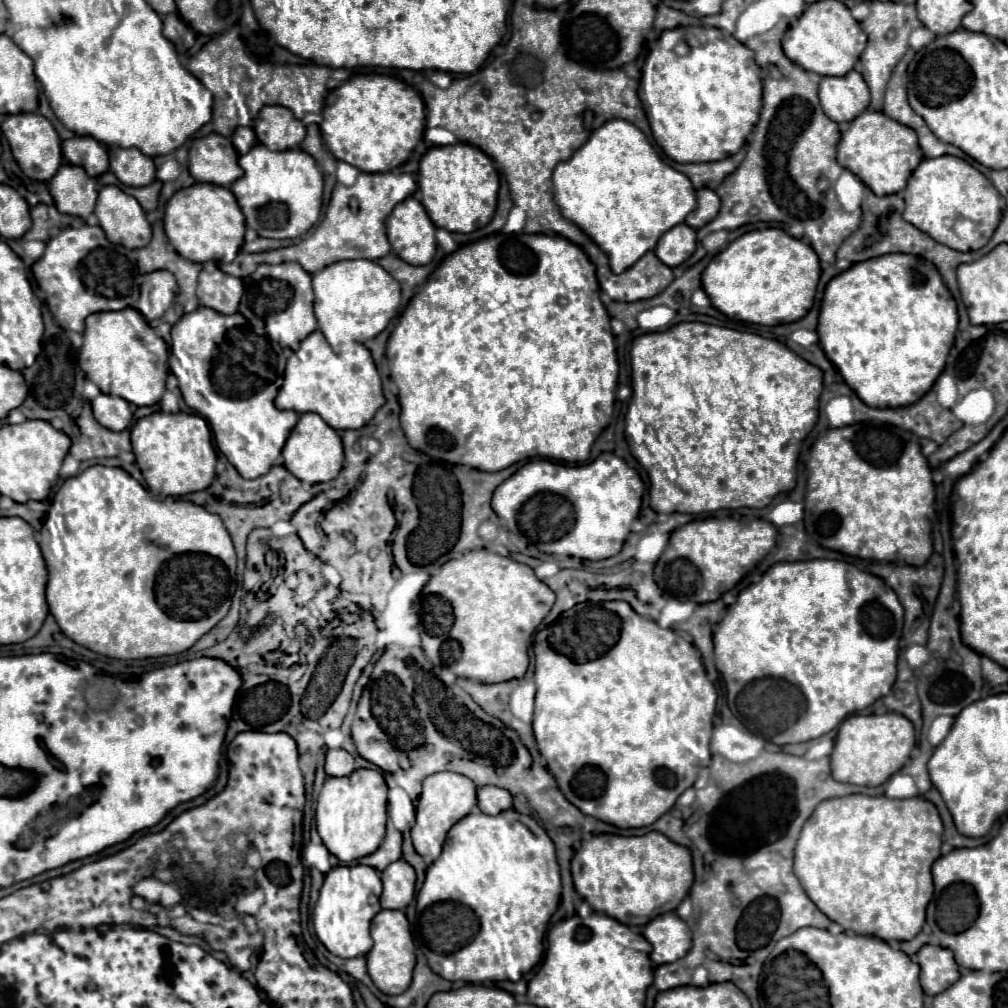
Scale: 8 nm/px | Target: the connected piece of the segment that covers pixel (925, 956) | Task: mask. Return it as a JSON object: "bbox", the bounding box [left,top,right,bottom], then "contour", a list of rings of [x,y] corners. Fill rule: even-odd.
{"bbox":[916,944,960,996],"contour":[[[926,944],[916,954],[916,962],[922,968],[920,984],[926,996],[936,996],[938,992],[944,992],[960,978],[958,964],[948,948]]]}

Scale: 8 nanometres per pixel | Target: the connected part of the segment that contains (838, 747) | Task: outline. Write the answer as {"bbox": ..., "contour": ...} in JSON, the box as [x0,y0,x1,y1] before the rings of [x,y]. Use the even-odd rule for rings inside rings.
{"bbox":[830,712,914,786],"contour":[[[888,712],[882,716],[848,716],[840,724],[834,752],[830,756],[832,776],[838,782],[848,782],[856,786],[880,786],[906,764],[914,744],[914,726],[902,714]]]}

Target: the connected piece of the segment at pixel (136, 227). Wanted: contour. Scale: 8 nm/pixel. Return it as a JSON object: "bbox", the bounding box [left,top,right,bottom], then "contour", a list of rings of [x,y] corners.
{"bbox":[94,186,152,248],"contour":[[[104,186],[98,192],[94,214],[112,244],[142,248],[152,238],[146,212],[136,198],[124,194],[118,186]]]}

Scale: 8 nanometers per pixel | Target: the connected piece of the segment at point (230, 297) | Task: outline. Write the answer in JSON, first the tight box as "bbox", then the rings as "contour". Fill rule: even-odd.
{"bbox":[196,268,244,314],"contour":[[[218,268],[214,272],[202,270],[198,276],[196,294],[198,294],[202,306],[214,308],[216,312],[222,312],[222,314],[234,314],[238,310],[242,294],[244,294],[244,286],[242,286],[240,278],[226,274]]]}

